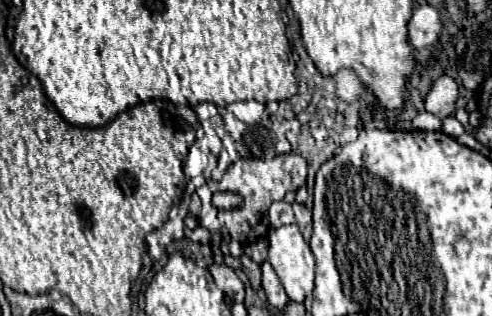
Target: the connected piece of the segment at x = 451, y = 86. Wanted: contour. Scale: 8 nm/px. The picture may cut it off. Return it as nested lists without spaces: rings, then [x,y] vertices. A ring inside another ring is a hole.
[[[443,75],[433,83],[429,95],[425,97],[425,109],[429,113],[433,113],[435,117],[445,119],[445,117],[453,115],[453,111],[455,111],[457,93],[459,93],[457,83],[451,77]]]

